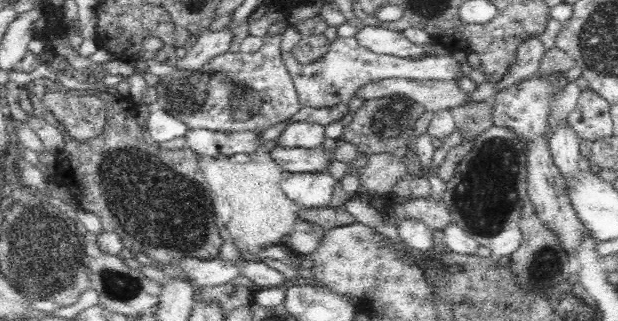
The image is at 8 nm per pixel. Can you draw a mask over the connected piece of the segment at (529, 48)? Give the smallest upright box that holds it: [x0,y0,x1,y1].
[496,35,547,91]

